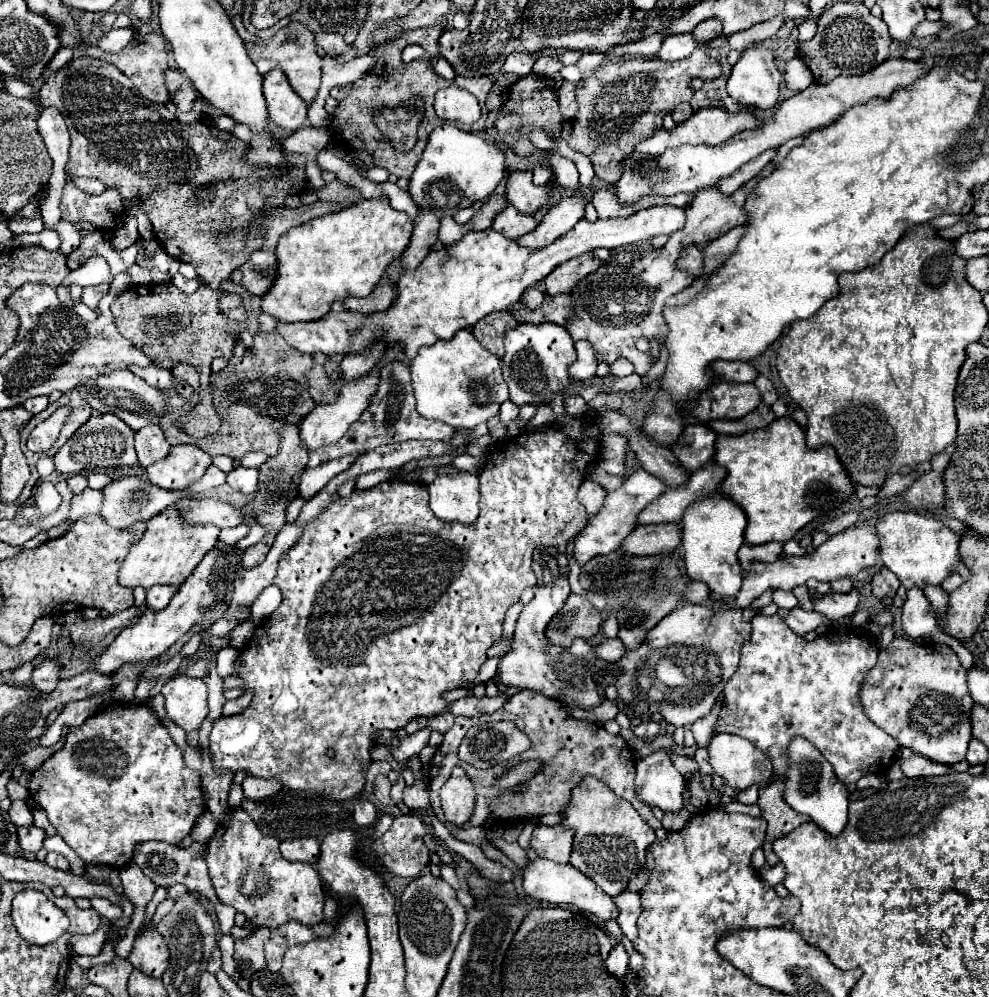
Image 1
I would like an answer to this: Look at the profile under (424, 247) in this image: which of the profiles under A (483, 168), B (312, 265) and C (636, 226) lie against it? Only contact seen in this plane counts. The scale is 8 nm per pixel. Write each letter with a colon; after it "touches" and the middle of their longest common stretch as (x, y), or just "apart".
A: touches (431, 211)
B: touches (410, 237)
C: touches (418, 265)

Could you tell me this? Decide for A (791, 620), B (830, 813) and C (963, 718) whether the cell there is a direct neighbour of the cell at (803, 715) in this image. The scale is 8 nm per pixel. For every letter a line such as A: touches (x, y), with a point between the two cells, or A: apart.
A: touches (791, 629)
B: touches (819, 751)
C: touches (863, 710)

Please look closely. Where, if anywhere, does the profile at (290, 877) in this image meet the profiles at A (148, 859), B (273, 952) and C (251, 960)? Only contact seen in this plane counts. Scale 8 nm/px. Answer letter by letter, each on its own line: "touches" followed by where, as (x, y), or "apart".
A: touches (212, 885)
B: touches (292, 919)
C: touches (262, 925)

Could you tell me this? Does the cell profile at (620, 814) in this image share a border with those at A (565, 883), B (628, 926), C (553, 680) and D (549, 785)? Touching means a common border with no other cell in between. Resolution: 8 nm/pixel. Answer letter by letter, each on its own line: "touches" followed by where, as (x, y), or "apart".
A: touches (591, 879)
B: touches (620, 891)
C: apart
D: touches (609, 789)

